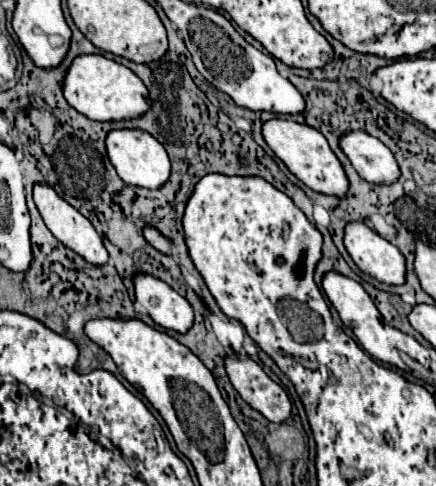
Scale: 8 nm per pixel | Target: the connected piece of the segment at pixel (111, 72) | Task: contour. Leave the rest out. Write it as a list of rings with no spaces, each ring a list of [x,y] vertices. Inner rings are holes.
[[[78,55],[70,63],[64,81],[62,81],[64,99],[82,115],[94,121],[114,121],[114,119],[132,119],[148,111],[148,89],[122,63],[106,59],[104,55]]]

